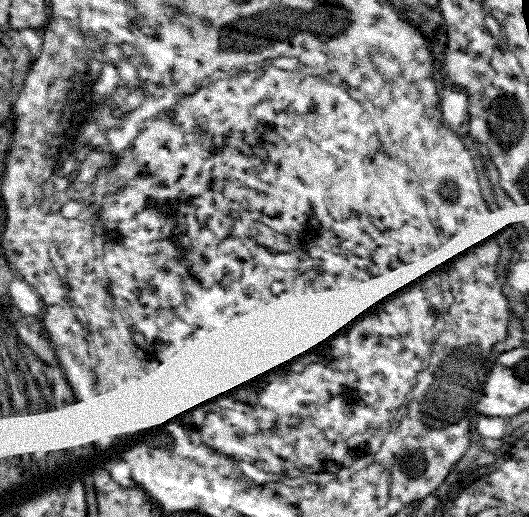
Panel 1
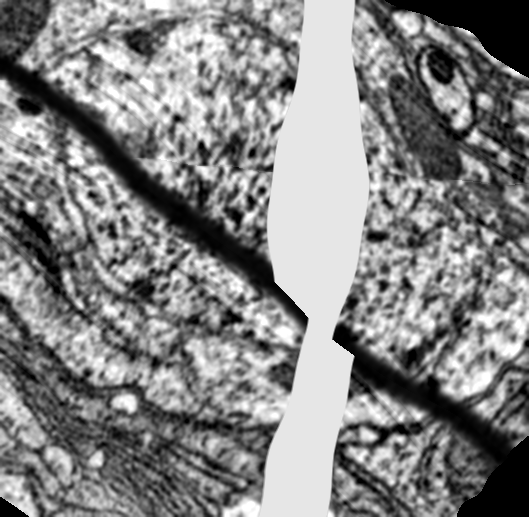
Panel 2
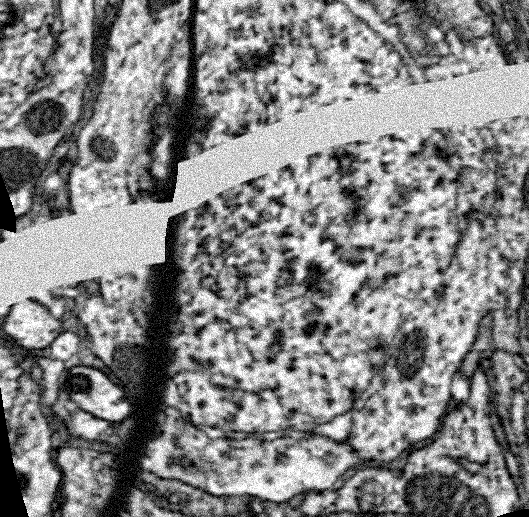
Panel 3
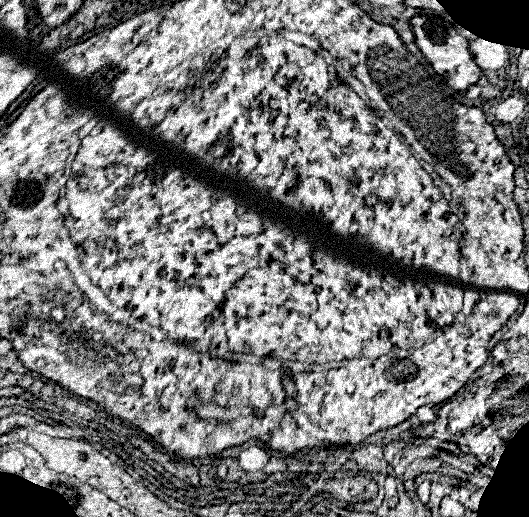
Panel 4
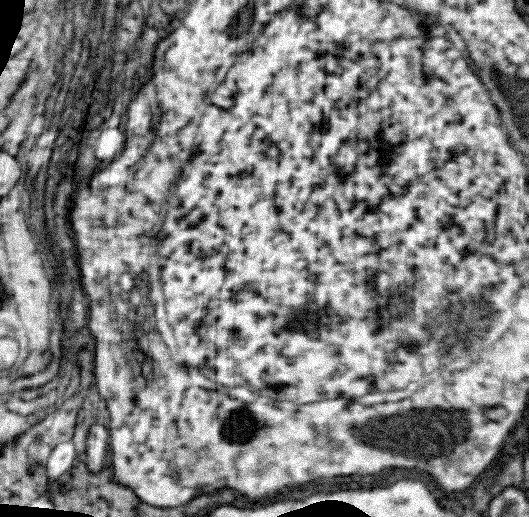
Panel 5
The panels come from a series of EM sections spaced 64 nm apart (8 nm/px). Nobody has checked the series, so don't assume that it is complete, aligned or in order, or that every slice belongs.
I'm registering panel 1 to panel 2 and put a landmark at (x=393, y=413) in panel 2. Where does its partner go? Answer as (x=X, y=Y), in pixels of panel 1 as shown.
(x=157, y=483)

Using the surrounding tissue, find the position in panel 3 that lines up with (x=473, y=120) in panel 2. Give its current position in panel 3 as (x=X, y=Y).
(x=115, y=423)

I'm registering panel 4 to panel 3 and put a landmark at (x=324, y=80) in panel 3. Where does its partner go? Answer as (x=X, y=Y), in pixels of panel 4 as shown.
(x=168, y=236)

